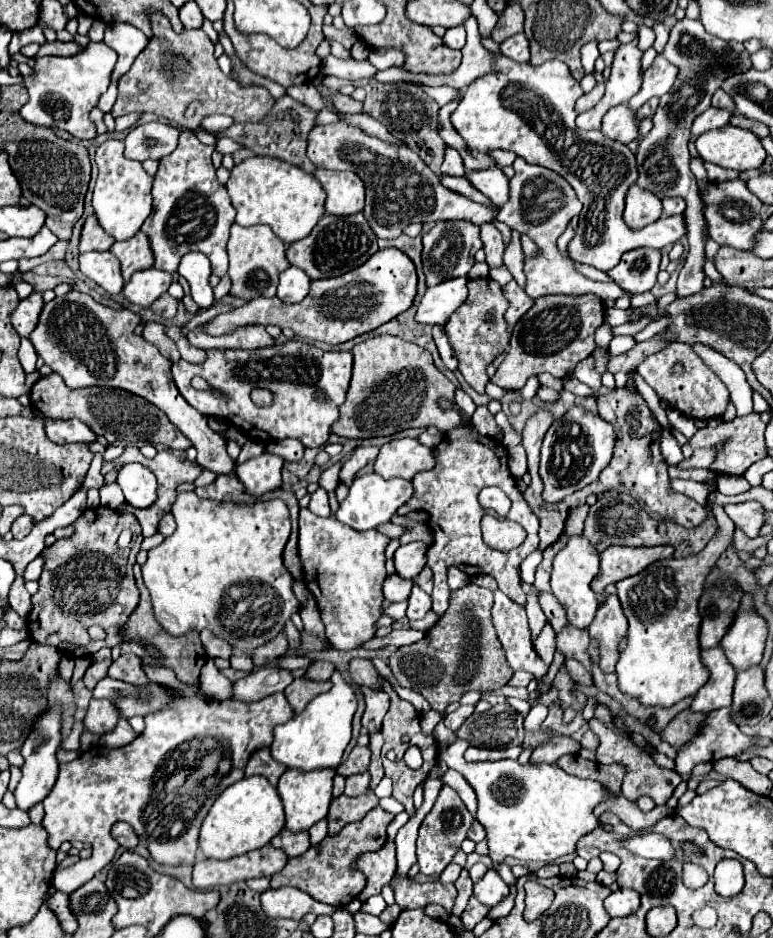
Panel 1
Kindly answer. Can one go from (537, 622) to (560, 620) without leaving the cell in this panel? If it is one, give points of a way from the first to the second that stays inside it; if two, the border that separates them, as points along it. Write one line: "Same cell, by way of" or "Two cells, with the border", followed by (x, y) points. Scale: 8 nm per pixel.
Two cells, with the border (539, 592), (539, 594), (537, 594), (537, 600), (539, 606), (542, 608), (542, 611), (544, 612), (544, 615), (546, 615), (547, 617), (548, 624)

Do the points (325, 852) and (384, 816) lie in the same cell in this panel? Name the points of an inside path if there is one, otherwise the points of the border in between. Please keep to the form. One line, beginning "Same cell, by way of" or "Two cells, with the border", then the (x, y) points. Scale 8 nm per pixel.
Same cell, by way of (339, 845)

